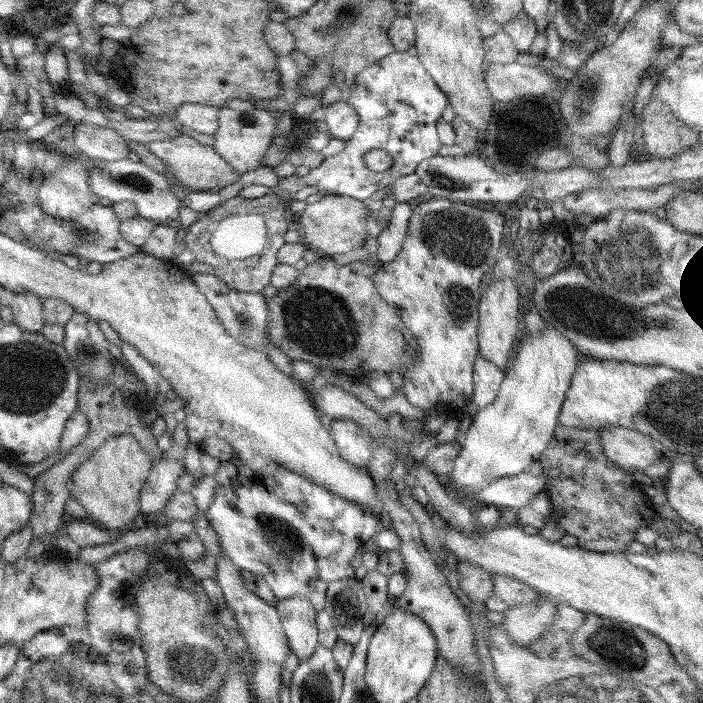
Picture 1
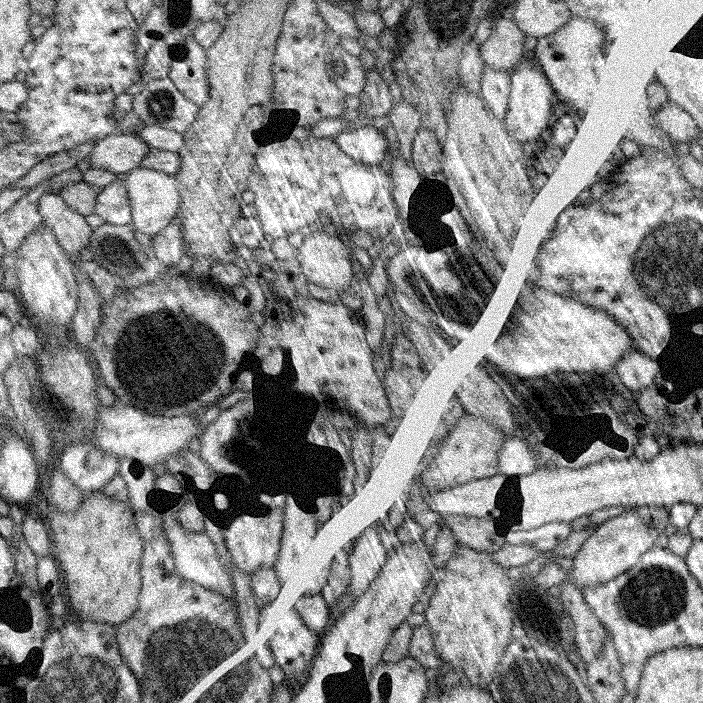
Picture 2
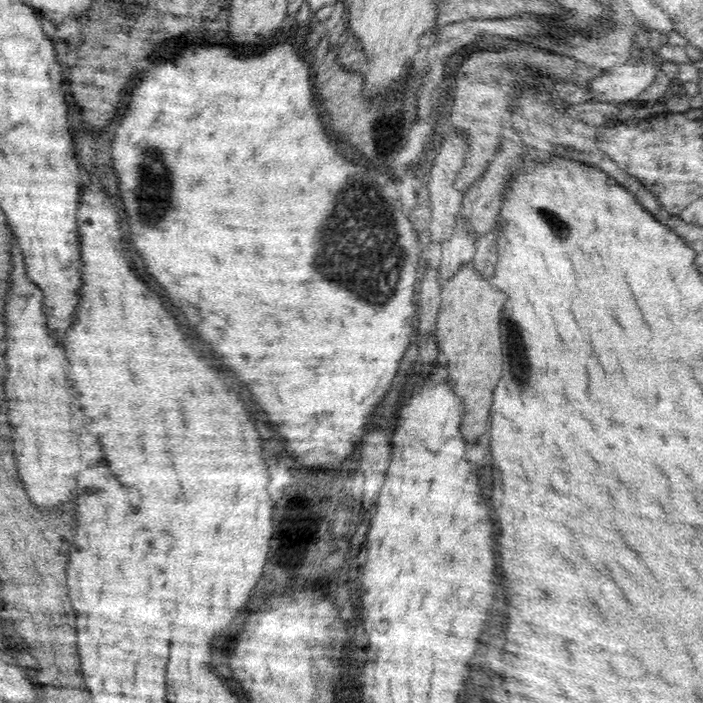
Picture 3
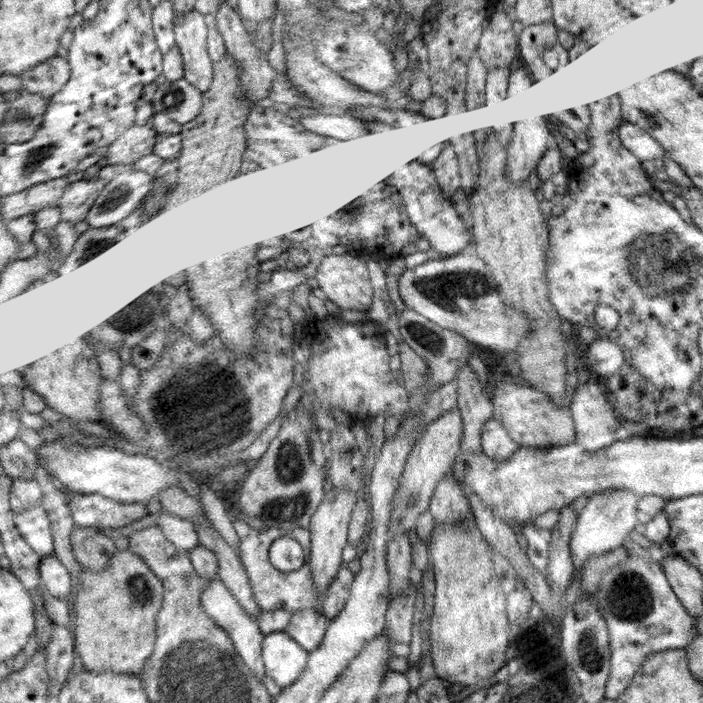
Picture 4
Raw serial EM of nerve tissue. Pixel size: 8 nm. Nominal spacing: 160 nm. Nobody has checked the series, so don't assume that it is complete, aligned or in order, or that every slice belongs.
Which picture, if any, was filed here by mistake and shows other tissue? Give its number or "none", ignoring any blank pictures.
3

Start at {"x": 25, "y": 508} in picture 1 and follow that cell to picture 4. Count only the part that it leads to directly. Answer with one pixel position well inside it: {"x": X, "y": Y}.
{"x": 4, "y": 618}

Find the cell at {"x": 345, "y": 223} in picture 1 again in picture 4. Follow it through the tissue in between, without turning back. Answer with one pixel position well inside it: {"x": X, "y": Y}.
{"x": 345, "y": 281}

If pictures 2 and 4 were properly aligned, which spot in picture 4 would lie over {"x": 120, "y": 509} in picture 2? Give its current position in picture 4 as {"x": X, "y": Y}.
{"x": 142, "y": 552}

